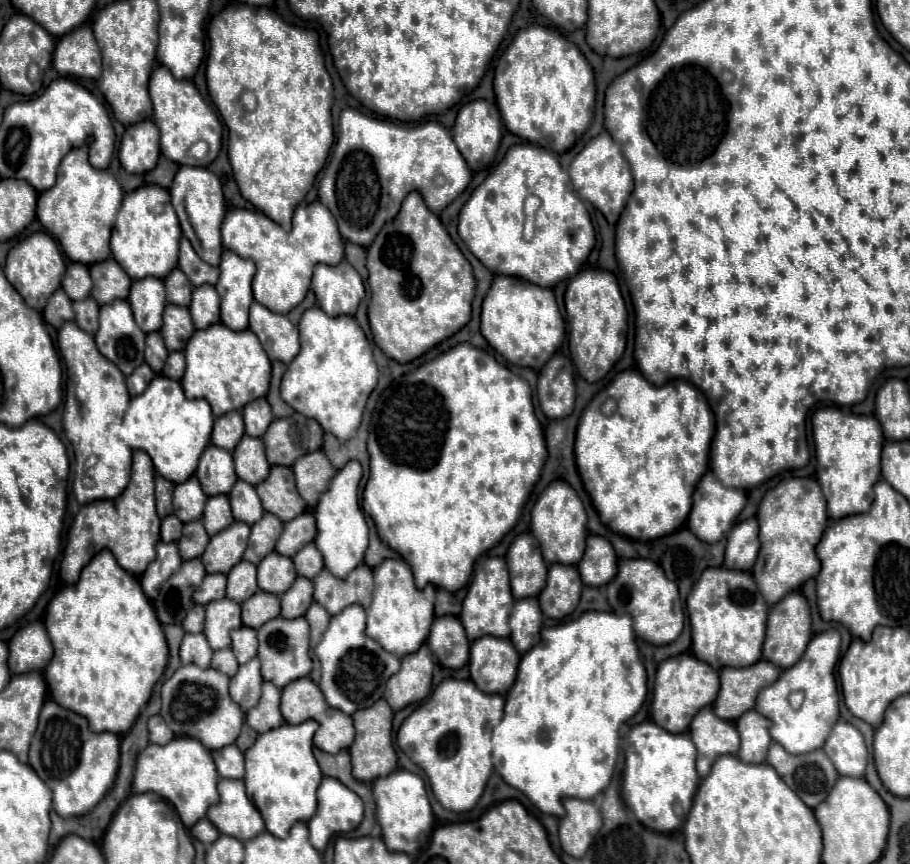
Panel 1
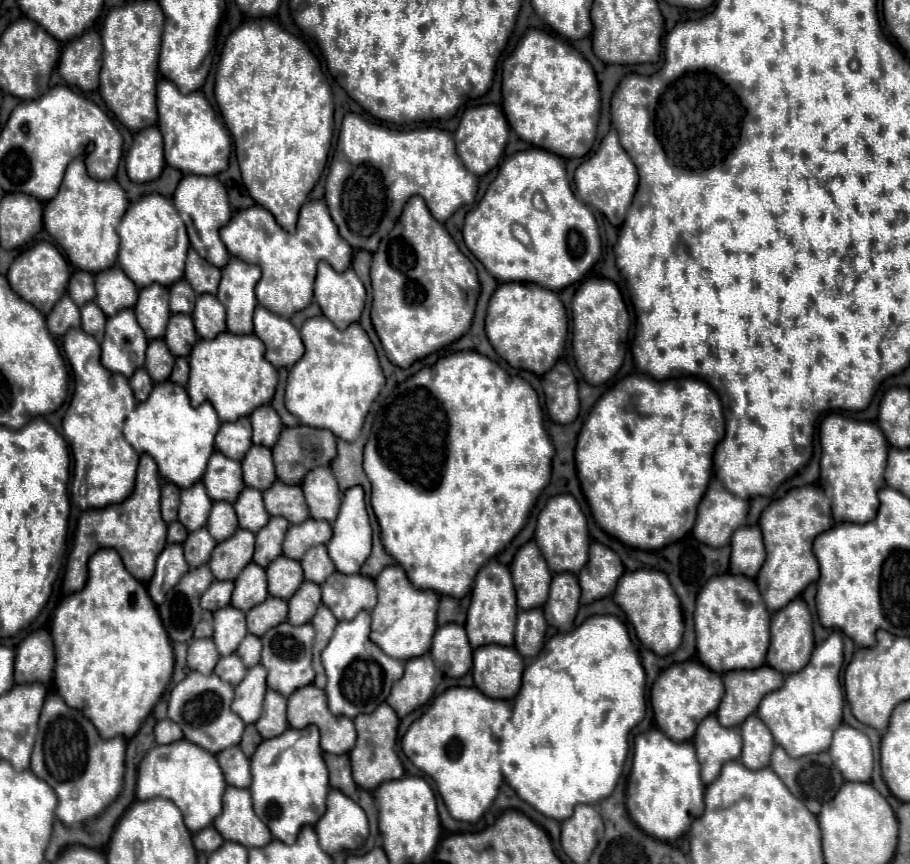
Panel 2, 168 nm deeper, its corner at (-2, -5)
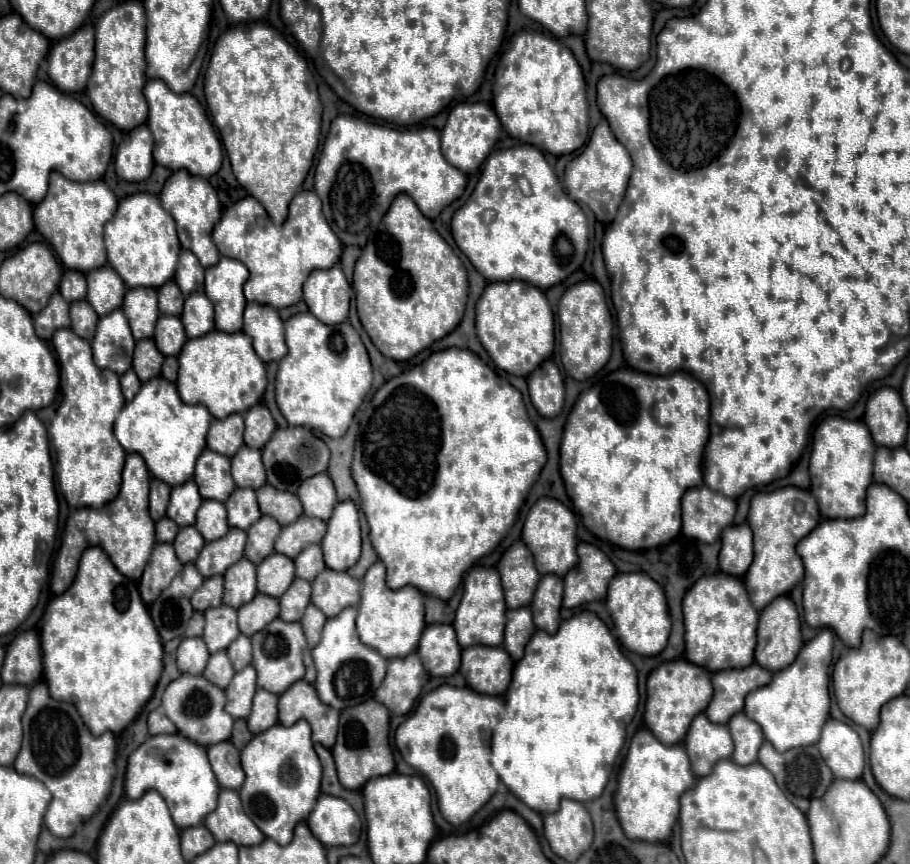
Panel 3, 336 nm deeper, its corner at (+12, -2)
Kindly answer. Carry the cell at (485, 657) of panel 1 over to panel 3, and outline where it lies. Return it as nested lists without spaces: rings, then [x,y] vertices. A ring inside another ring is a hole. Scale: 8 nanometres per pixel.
[[[474,645],[462,651],[460,673],[466,685],[478,693],[504,695],[512,679],[514,661],[502,647]]]

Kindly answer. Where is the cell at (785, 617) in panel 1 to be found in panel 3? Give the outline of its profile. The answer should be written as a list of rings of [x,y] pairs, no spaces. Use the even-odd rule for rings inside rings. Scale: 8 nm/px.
[[[782,595],[774,599],[762,613],[760,613],[760,625],[757,628],[758,645],[756,645],[756,663],[762,665],[764,669],[778,671],[784,669],[794,661],[802,647],[802,633],[800,633],[800,617],[796,611],[796,605],[790,597]]]

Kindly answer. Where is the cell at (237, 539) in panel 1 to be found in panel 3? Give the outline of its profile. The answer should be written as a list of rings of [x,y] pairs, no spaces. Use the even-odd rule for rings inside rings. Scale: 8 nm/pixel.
[[[230,529],[226,537],[206,543],[194,565],[202,577],[224,575],[230,565],[242,559],[244,545],[246,545],[246,531]]]

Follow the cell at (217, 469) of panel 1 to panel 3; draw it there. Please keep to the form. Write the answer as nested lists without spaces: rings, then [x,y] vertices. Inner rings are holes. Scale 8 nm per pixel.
[[[204,449],[202,457],[198,457],[194,481],[202,493],[202,499],[216,499],[222,503],[236,489],[230,475],[230,459],[210,449]]]

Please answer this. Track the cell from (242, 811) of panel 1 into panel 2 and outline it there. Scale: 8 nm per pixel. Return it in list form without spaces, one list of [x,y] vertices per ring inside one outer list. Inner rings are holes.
[[[228,786],[222,798],[222,812],[214,820],[214,828],[224,840],[240,842],[246,848],[264,846],[272,840],[268,826],[254,814],[250,792]]]

